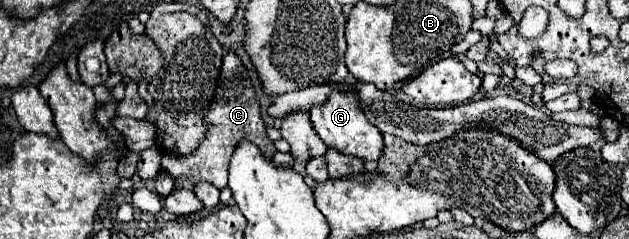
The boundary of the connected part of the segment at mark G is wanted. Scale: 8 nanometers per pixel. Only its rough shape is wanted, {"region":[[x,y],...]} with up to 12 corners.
{"region":[[357,82],[311,108],[327,146],[377,160],[383,136],[363,114]]}

